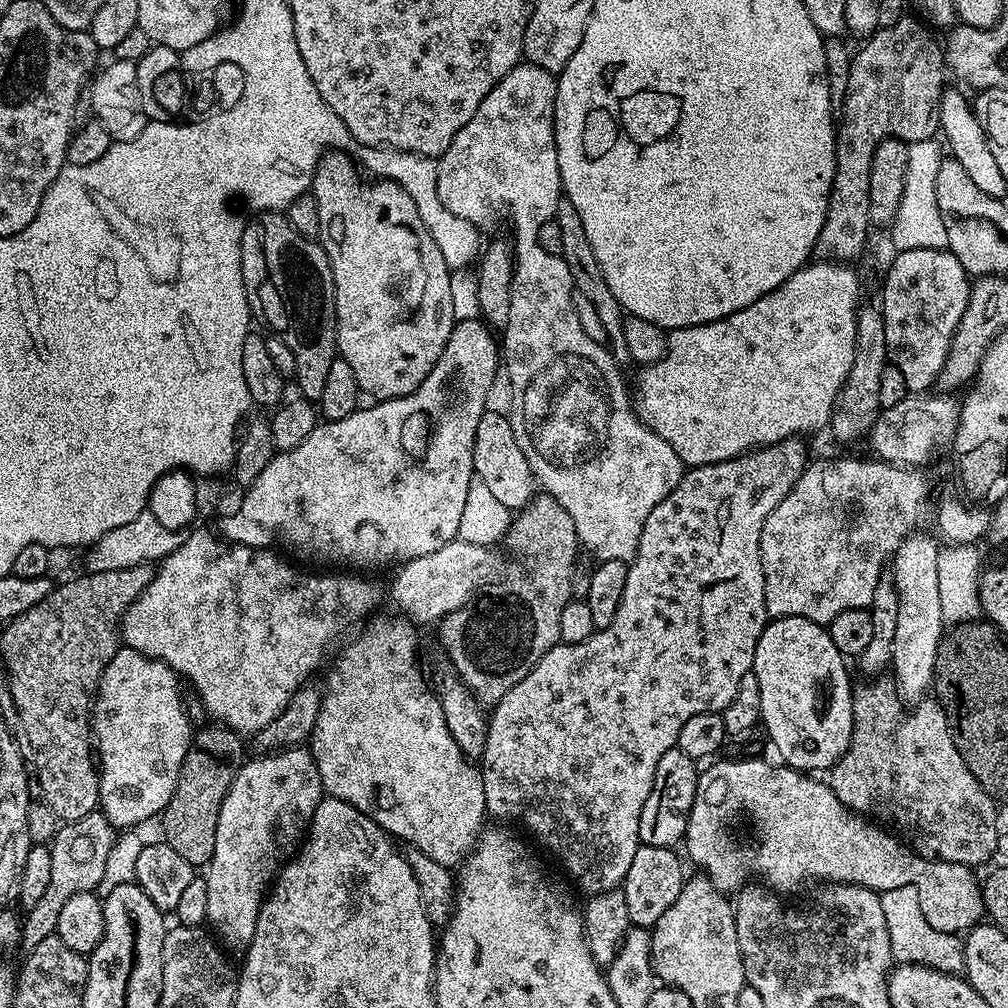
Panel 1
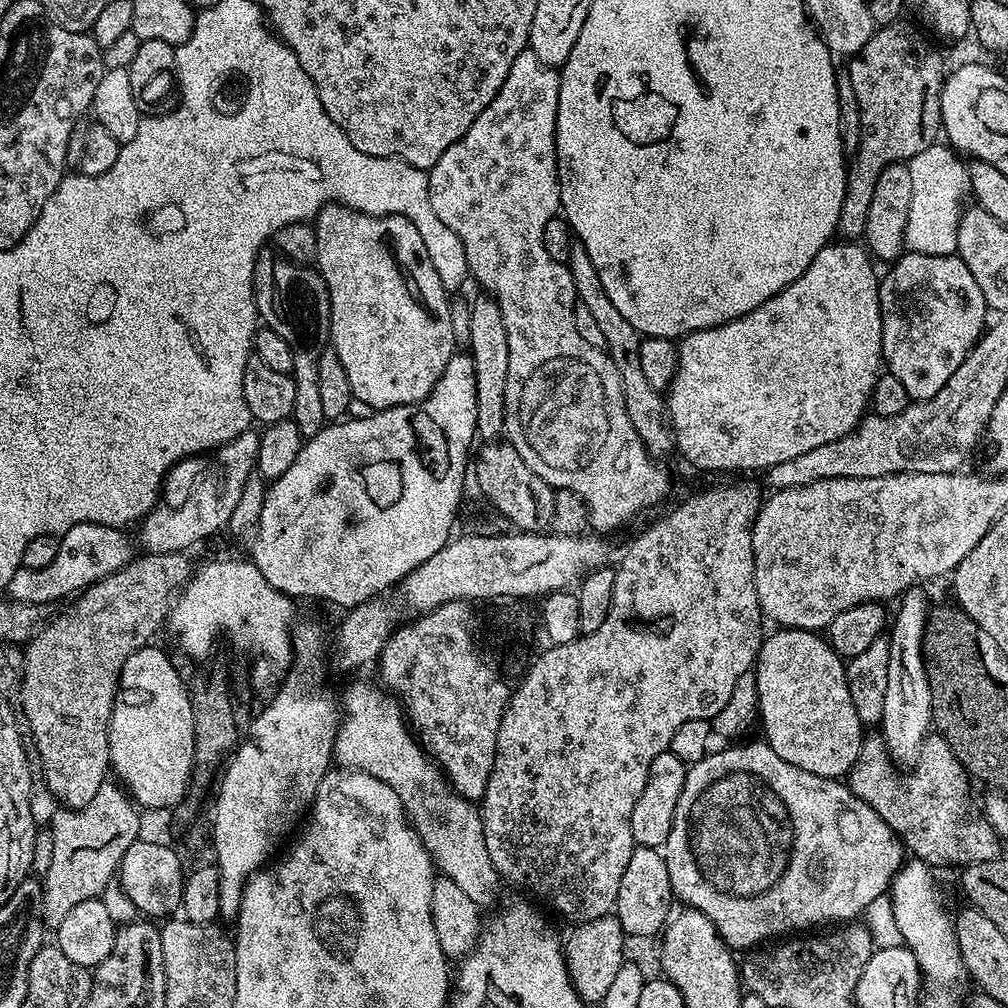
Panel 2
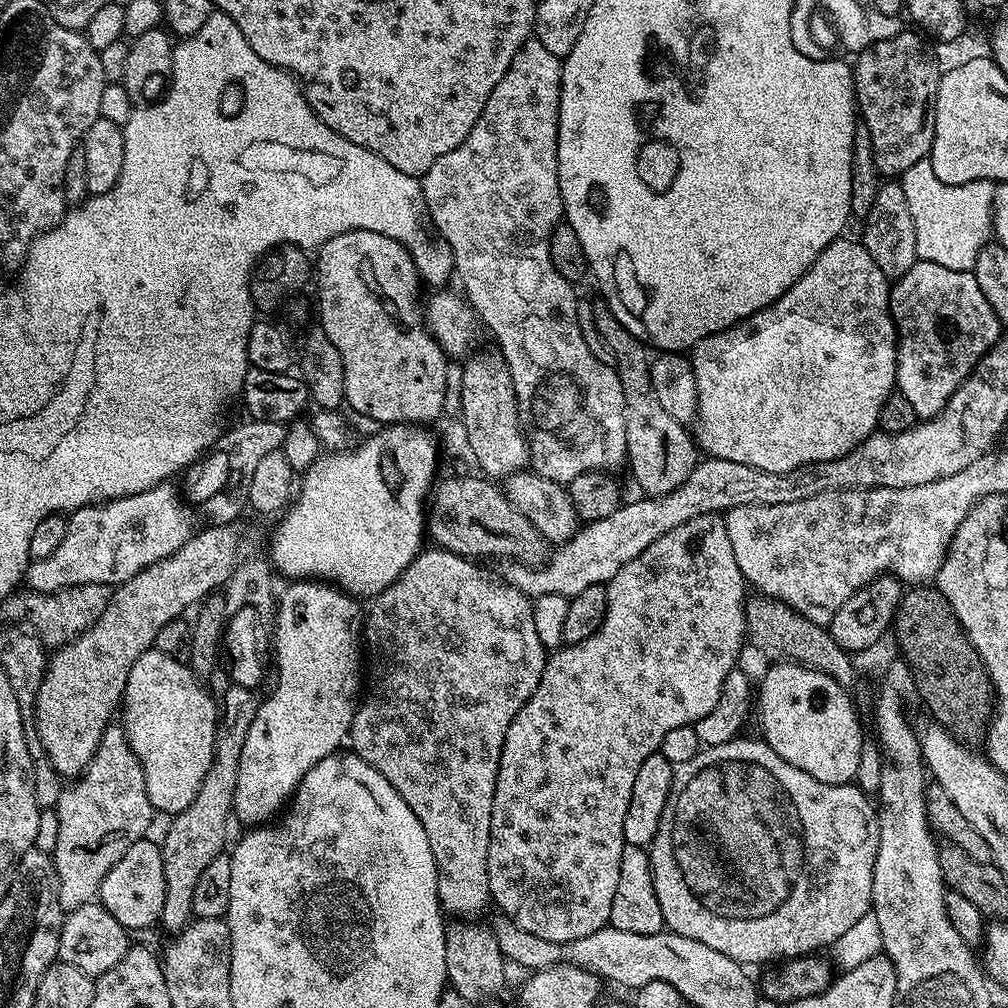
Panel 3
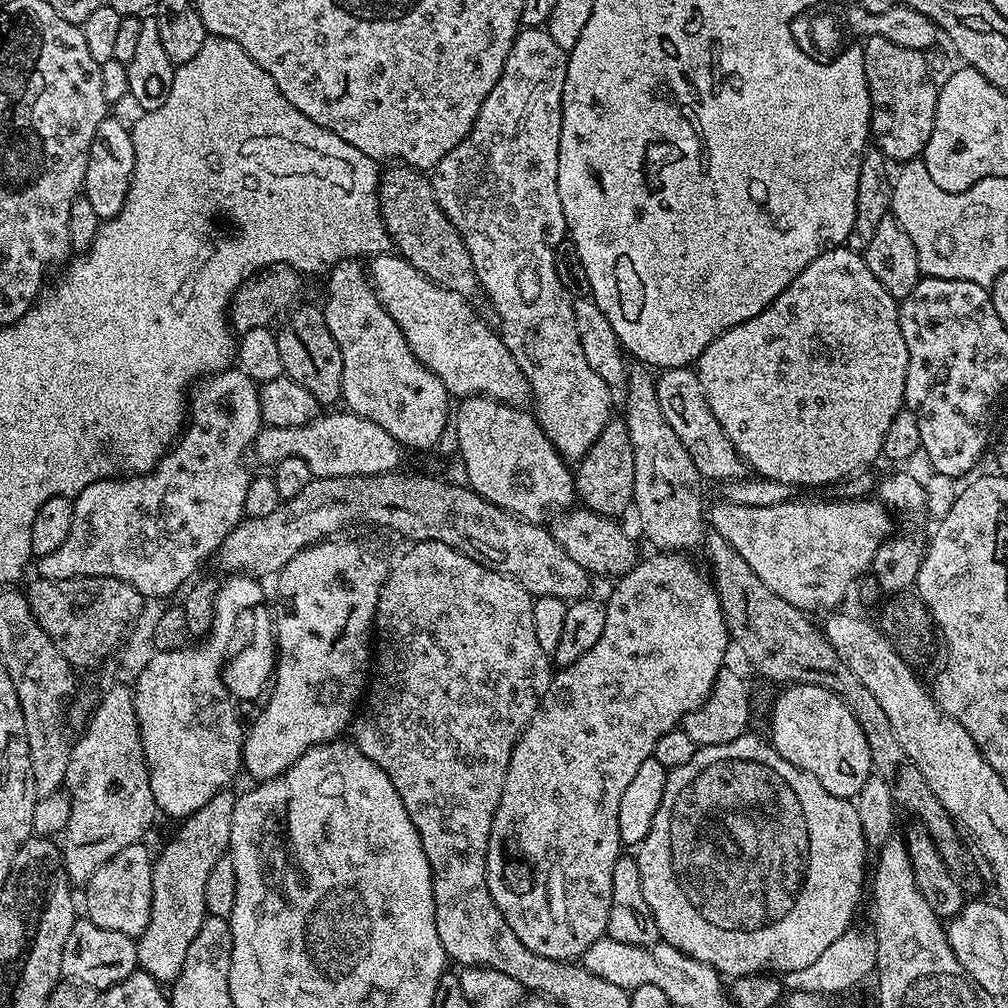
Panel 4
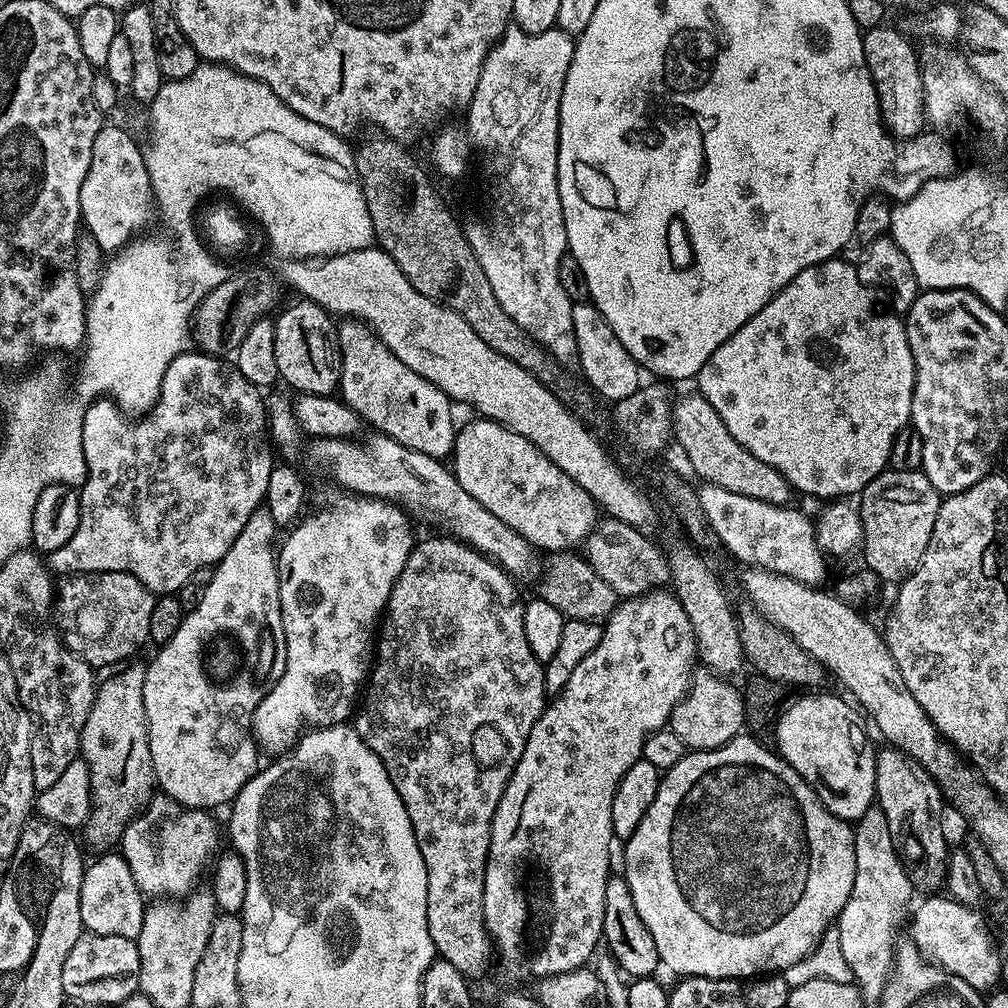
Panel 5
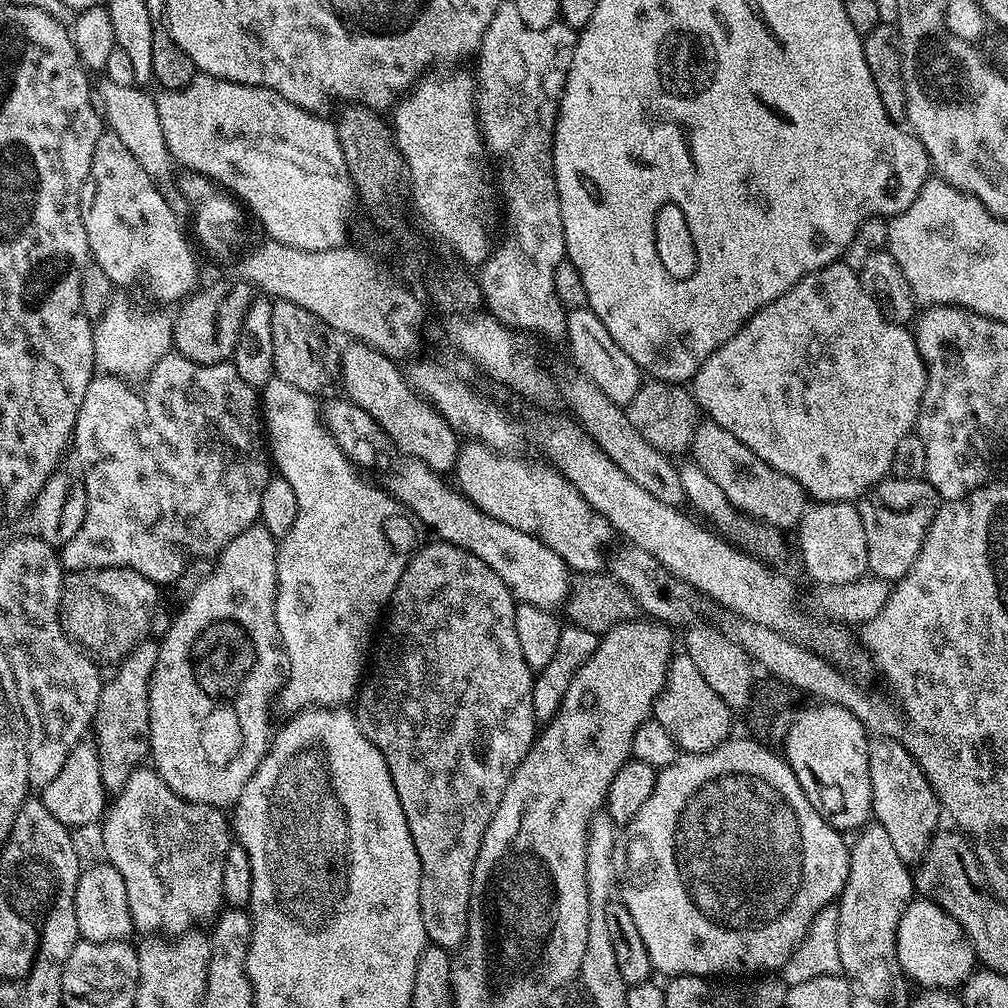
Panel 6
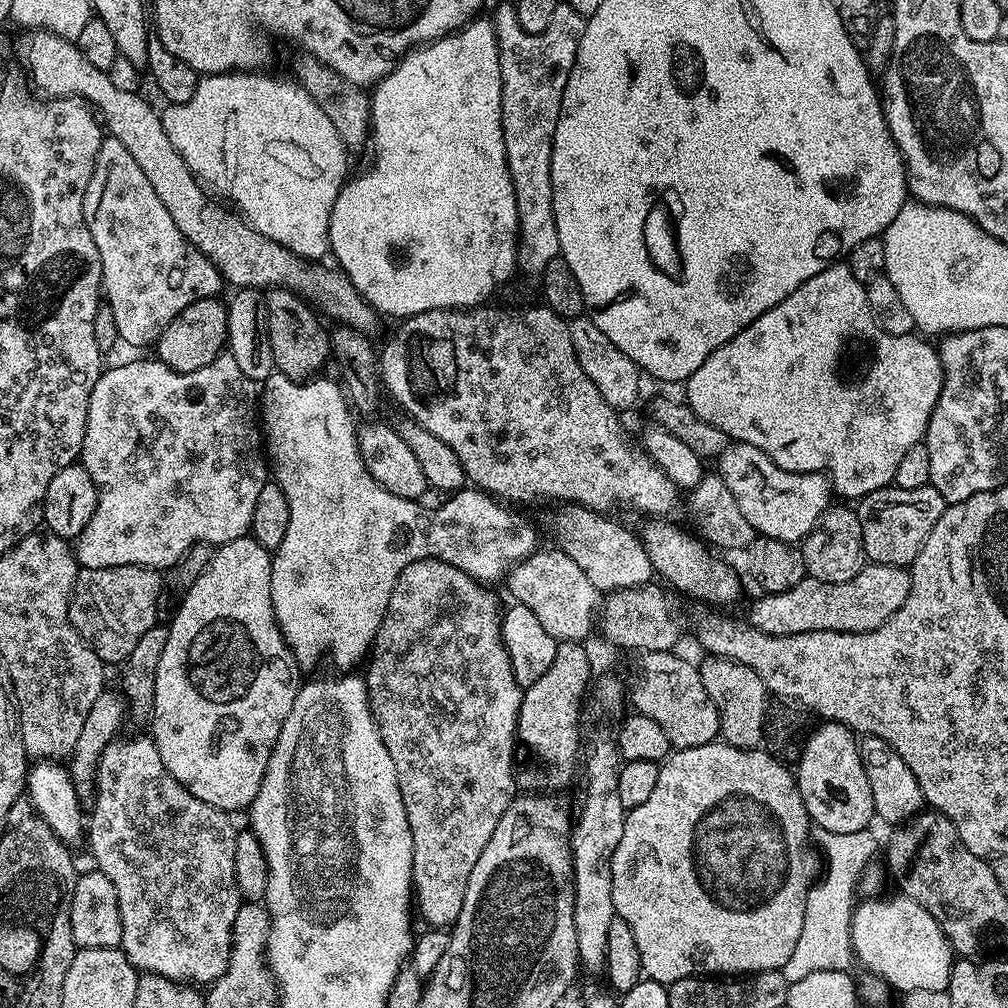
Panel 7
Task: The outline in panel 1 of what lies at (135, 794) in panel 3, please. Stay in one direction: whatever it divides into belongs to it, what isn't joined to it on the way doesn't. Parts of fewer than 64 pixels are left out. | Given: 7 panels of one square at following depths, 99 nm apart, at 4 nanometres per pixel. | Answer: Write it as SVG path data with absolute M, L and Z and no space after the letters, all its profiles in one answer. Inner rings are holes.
M97 810L81 820L61 823L50 841L50 882L38 902L27 909L20 928L20 946L25 953L32 952L42 938L53 935L58 926L58 913L62 905L74 894L96 892L103 881L106 858L118 837L117 829Z

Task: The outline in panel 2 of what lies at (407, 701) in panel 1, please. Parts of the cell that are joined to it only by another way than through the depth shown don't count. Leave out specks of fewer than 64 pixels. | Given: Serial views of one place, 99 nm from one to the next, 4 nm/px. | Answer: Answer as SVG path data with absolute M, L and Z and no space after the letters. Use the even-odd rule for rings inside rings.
M360 680L357 684L350 685L344 696L342 692L340 725L336 728L335 763L344 770L370 774L373 781L381 780L386 787L393 788L404 807L403 815L420 835L424 849L432 856L439 875L453 880L481 910L488 910L496 896L496 890L502 886L502 881L494 862L490 862L490 850L486 850L481 809L473 801L452 791L451 784L440 771L435 759L428 755L424 745L414 735L399 699L379 683L376 684L367 684Z

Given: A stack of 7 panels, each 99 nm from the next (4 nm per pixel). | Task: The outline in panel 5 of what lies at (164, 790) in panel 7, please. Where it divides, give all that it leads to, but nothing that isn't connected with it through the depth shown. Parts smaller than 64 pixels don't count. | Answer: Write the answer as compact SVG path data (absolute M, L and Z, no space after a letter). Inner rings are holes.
M163 794L153 795L140 815L128 823L118 845L141 892L182 894L197 885L200 871L209 863L216 844L216 824L202 808L187 808Z

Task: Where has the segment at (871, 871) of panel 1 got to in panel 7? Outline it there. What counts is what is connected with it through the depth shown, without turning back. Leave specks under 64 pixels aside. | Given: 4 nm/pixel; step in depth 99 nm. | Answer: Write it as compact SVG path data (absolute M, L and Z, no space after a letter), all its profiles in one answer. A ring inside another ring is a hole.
M713 742L711 744L703 744L702 746L682 748L673 751L660 764L658 782L654 785L654 790L650 793L650 798L646 798L646 802L642 802L642 806L634 806L633 808L627 809L624 818L622 838L619 839L618 846L612 851L612 897L614 898L614 910L616 911L617 917L624 920L626 926L630 926L630 931L634 934L634 942L638 942L638 954L640 955L640 966L643 975L649 980L657 980L662 985L671 986L679 980L704 978L709 974L755 974L758 972L783 970L786 966L786 958L790 958L790 954L794 954L794 945L798 943L798 934L802 934L802 914L806 914L806 894L812 889L813 883L822 868L821 861L818 859L817 853L810 843L810 832L808 836L808 828L810 829L808 811L802 802L802 794L800 793L800 787L796 785L796 777L793 769L787 763L775 760L769 752L763 751L760 748L735 748L723 742Z

